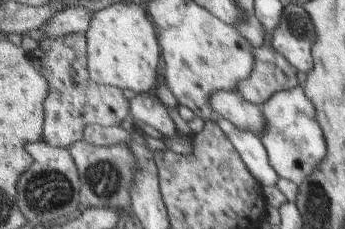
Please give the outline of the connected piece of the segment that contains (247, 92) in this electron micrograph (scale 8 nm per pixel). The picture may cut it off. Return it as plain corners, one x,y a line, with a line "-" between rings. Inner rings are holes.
270,43
254,47
254,69
236,87
248,103
261,106
279,91
300,87
300,71
292,67

